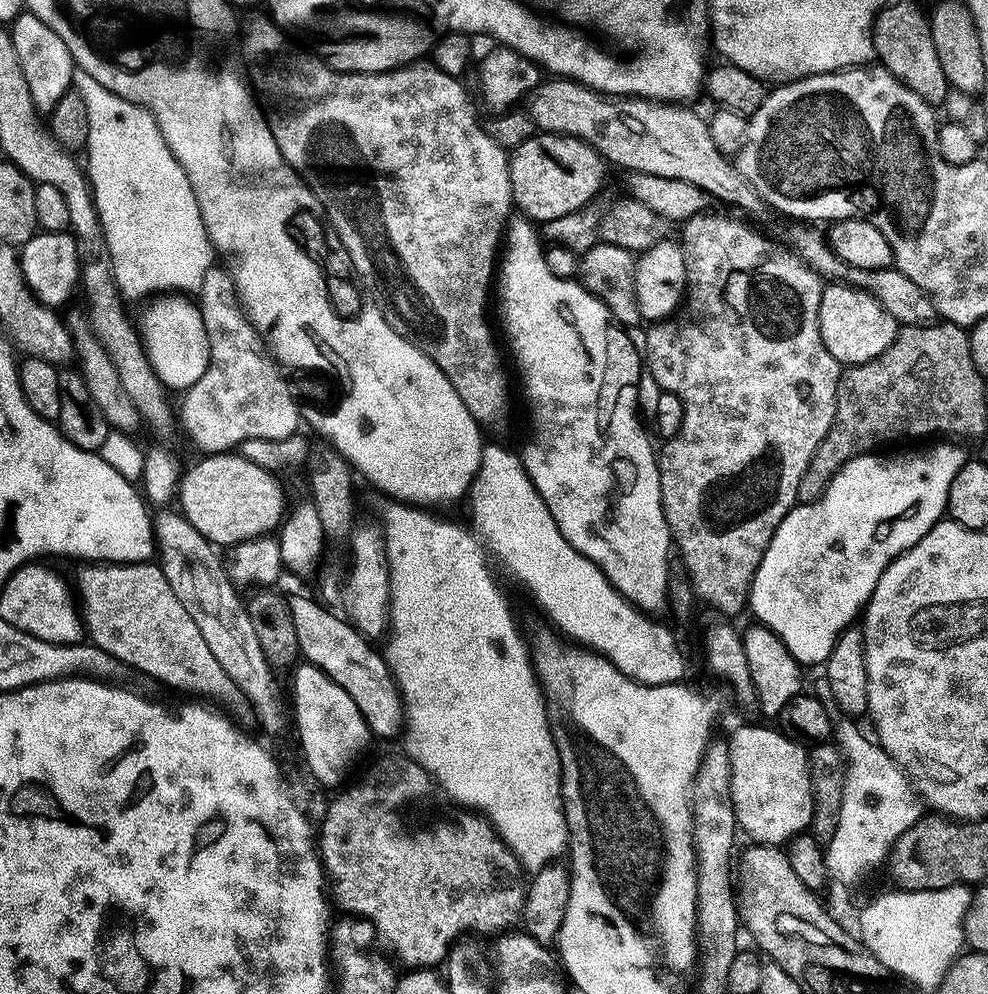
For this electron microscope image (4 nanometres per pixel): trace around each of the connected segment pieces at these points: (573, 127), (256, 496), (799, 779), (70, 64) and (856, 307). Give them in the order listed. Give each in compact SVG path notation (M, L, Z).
M552 78L542 83L526 100L526 111L541 133L578 138L604 157L609 165L617 164L618 167L625 168L625 173L637 172L667 180L681 180L698 186L708 193L713 201L722 200L726 204L733 204L750 216L769 215L768 203L754 190L752 183L745 179L735 163L732 163L729 157L723 156L718 146L714 146L709 121L703 120L698 113L691 112L688 108L691 107L659 100L613 98L605 96L603 92L595 92L585 84L563 78Z
M208 454L200 459L204 460L198 461L185 474L184 481L179 481L180 505L178 508L194 526L194 530L198 530L198 534L202 534L208 541L215 544L217 549L231 550L237 544L257 540L260 537L271 537L285 523L290 503L288 504L287 498L284 497L283 486L271 476L273 473L269 469L248 461L241 454Z
M740 728L727 745L732 763L732 797L739 831L743 835L745 832L753 845L784 848L812 828L816 798L808 761L809 749L773 728Z
M24 12L12 24L10 30L18 56L28 80L32 98L38 111L44 114L51 113L61 98L73 87L76 67L69 47L59 38L50 26L46 26L36 15Z
M844 282L825 287L820 311L820 333L826 350L841 366L865 364L890 350L898 335L895 318L877 302L871 292L865 292Z

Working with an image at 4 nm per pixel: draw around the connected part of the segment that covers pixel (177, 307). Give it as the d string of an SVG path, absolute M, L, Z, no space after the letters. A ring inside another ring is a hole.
M174 294L157 297L146 306L149 307L140 325L140 336L152 368L169 391L188 391L205 377L212 363L212 344L204 315L197 303L188 300L191 299Z

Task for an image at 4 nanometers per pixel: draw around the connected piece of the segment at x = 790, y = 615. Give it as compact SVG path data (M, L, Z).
M940 442L937 444L940 444L937 448L928 448L925 452L900 452L897 456L869 454L854 458L828 483L828 489L820 499L815 500L813 504L800 504L793 508L788 513L788 517L780 523L780 528L774 534L774 538L764 555L764 560L756 571L756 577L752 579L750 612L752 608L753 614L757 616L755 619L772 631L785 644L786 650L801 666L808 666L808 664L823 666L827 664L838 638L848 628L853 627L861 613L867 609L868 601L871 600L882 574L886 574L886 570L899 556L906 555L910 549L918 546L918 542L922 542L922 538L926 538L926 534L930 534L930 530L934 530L934 526L945 519L948 499L950 498L950 486L954 486L954 478L958 478L958 474L964 469L964 465L969 463L970 456L967 456L960 449L963 447L957 446L955 443Z

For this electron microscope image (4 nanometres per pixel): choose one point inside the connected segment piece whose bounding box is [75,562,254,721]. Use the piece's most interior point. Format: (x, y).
(128, 610)

